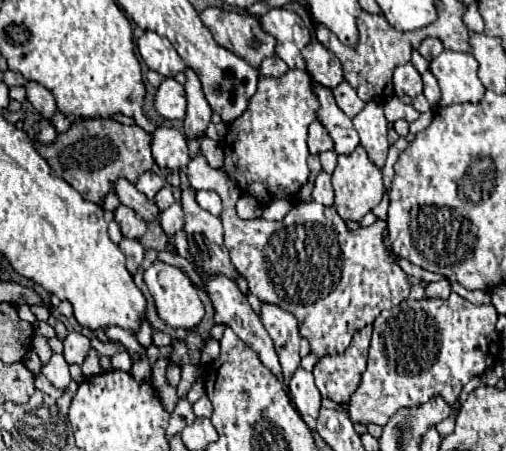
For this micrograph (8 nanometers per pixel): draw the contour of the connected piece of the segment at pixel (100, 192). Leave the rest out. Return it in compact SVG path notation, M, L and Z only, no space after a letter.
M80 120L80 122L72 122L72 126L64 132L64 134L58 134L54 142L50 144L40 144L36 142L34 144L38 154L48 162L50 170L54 176L66 180L70 186L74 186L84 200L88 202L94 202L94 204L102 204L104 196L108 192L114 190L114 182L118 178L126 178L130 180L132 184L138 180L140 174L152 170L154 166L154 158L152 158L152 152L150 152L150 138L148 138L148 132L144 132L140 126L124 126L116 120Z

